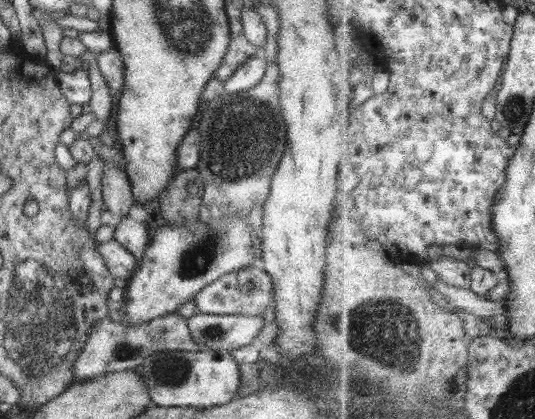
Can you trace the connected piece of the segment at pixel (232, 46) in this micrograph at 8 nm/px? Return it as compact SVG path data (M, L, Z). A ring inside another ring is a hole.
M238 18L228 19L230 28L230 41L225 52L225 57L216 70L215 78L224 81L235 72L235 69L248 60L250 57L257 56L255 46L245 38L242 33L241 21Z

